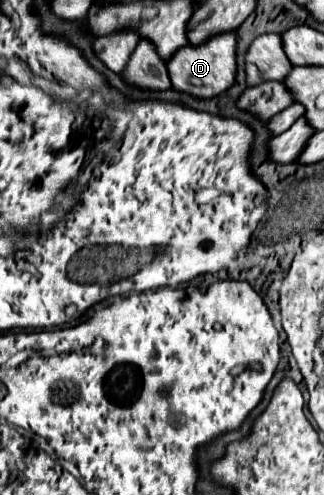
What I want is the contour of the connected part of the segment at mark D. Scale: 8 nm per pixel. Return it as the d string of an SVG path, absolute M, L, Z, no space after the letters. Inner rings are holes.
M225 32L209 38L205 44L193 48L185 46L183 50L177 50L173 58L167 62L167 72L171 78L171 86L177 92L185 92L189 96L207 100L213 96L219 96L235 82L235 32Z

